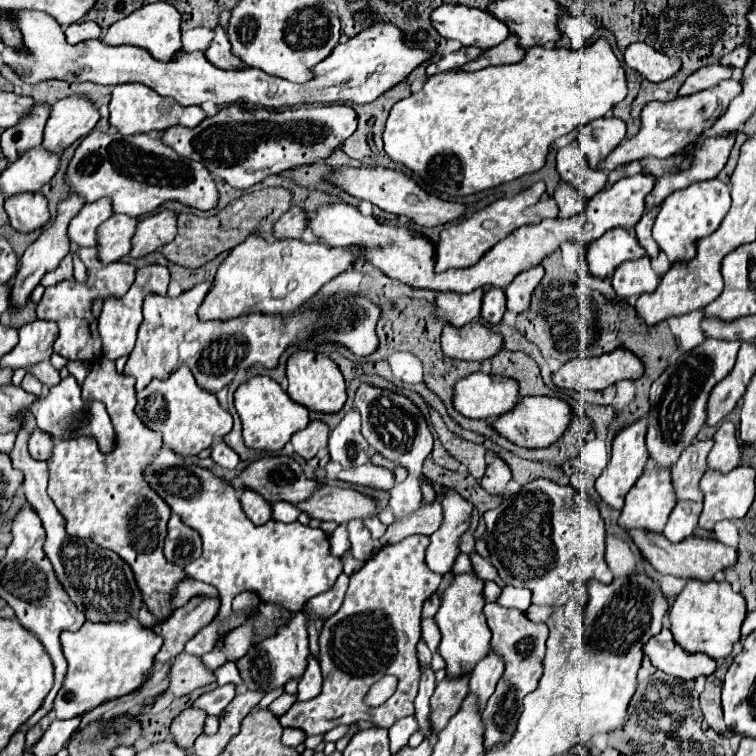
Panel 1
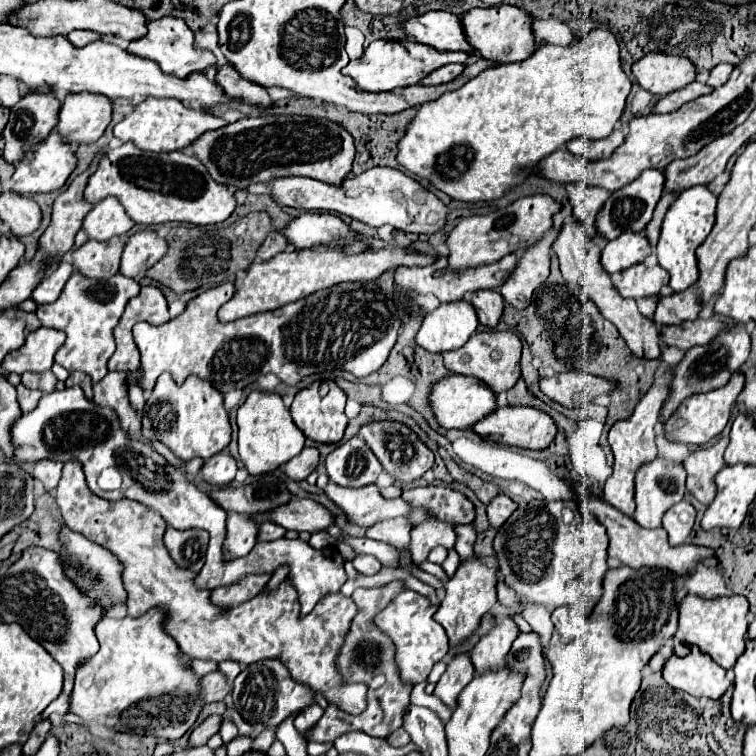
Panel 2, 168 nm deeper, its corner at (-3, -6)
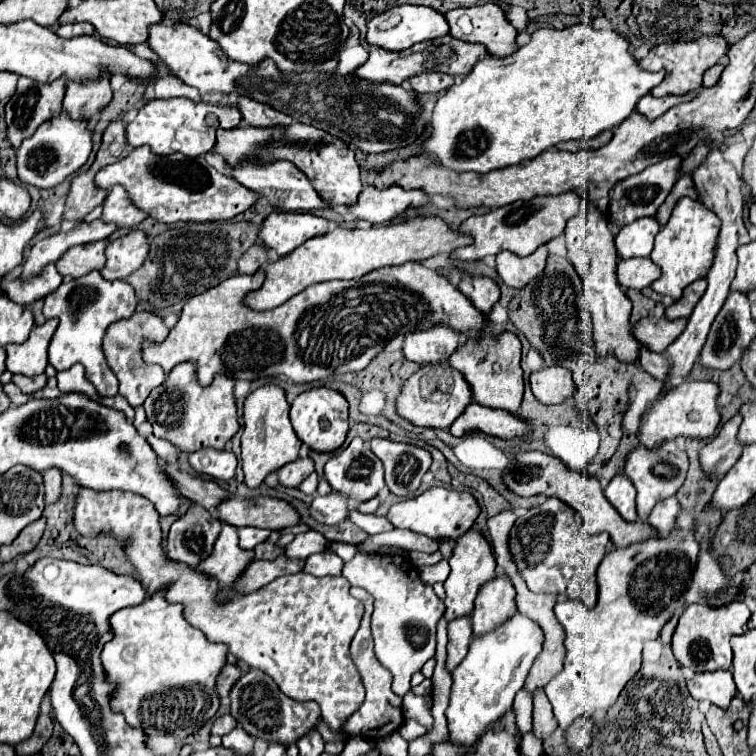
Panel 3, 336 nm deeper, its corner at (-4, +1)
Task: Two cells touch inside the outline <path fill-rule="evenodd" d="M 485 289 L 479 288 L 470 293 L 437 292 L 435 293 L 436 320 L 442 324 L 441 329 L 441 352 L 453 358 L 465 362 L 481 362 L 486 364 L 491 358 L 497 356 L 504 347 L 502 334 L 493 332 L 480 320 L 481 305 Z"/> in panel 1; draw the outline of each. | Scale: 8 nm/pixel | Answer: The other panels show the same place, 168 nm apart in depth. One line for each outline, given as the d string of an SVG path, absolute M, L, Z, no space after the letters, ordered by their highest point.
M479 288L470 293L437 292L435 293L436 320L454 328L480 320L481 305L485 289Z
M475 319L462 328L442 324L441 352L453 360L484 365L503 350L504 343L502 334L493 332L482 320Z

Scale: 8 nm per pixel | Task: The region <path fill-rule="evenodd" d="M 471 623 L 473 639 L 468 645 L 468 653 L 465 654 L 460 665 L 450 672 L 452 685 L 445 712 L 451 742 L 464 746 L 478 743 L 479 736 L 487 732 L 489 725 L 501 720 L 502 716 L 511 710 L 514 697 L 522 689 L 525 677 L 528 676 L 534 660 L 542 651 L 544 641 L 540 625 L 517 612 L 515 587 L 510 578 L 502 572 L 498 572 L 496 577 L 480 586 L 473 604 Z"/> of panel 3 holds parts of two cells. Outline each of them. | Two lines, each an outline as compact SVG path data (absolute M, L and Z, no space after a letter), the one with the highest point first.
M502 572L480 586L471 613L473 636L488 633L517 613L516 592Z
M519 612L488 633L473 636L468 653L450 672L452 679L446 719L451 742L464 746L478 743L491 723L501 720L513 707L514 697L522 689L525 677L542 651L544 634L540 625Z

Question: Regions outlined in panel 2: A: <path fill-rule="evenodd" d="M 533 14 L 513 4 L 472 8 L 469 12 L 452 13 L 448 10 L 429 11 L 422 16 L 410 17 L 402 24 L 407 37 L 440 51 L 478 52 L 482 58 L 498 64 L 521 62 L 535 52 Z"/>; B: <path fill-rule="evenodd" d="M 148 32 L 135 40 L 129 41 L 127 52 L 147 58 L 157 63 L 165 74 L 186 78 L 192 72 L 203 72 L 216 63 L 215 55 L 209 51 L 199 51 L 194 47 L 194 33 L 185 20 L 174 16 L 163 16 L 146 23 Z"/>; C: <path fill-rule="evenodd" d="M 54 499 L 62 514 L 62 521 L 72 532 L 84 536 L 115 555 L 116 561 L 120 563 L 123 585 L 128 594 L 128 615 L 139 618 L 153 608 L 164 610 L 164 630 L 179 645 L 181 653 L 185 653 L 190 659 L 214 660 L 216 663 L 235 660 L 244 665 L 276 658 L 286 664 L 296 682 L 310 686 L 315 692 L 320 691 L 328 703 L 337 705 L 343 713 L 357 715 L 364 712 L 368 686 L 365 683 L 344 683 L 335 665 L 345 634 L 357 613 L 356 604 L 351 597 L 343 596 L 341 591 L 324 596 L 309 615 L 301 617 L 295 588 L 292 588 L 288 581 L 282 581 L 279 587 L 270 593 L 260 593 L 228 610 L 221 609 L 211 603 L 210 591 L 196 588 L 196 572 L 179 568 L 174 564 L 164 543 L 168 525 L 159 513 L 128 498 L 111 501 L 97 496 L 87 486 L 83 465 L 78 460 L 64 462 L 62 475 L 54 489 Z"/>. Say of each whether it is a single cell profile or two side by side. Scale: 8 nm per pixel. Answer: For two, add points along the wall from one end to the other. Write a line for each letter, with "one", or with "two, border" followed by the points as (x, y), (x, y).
A: two, border (461, 14), (462, 27), (466, 38), (476, 50)
B: one
C: one

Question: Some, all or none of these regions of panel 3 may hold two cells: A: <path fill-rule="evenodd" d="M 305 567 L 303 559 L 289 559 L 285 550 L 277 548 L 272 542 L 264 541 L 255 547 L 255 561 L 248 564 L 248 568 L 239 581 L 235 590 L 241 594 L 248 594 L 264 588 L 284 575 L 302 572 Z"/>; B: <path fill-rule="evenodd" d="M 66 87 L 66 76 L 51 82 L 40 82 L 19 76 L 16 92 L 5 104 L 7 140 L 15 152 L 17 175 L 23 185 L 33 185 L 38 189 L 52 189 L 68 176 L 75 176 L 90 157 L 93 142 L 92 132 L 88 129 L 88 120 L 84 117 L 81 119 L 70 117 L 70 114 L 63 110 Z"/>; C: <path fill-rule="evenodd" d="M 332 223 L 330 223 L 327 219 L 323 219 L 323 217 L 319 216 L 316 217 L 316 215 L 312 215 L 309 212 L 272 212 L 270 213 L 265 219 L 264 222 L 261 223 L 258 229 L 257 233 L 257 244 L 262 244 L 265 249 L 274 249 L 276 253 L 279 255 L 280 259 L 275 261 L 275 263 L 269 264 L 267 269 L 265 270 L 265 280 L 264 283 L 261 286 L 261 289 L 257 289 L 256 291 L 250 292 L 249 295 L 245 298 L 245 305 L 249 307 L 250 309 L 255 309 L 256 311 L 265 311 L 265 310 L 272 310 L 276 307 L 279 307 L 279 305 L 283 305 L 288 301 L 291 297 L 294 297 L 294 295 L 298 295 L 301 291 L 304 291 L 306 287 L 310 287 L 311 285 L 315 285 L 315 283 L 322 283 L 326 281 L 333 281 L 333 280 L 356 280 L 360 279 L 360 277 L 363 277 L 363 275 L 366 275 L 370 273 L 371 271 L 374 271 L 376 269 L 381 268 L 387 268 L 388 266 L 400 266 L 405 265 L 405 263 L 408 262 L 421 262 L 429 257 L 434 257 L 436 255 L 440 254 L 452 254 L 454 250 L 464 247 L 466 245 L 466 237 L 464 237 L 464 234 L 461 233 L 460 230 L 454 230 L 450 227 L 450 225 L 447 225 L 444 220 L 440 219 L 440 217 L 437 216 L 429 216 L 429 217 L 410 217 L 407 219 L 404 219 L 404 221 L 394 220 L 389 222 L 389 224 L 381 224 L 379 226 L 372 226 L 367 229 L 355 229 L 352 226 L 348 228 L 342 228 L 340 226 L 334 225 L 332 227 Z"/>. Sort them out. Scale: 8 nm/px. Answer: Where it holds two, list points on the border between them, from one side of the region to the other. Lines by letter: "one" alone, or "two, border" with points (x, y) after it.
A: two, border (284, 554), (279, 554), (270, 559), (255, 560)
B: two, border (63, 110), (48, 118), (14, 151)
C: two, border (332, 228), (323, 234), (308, 238), (280, 258)

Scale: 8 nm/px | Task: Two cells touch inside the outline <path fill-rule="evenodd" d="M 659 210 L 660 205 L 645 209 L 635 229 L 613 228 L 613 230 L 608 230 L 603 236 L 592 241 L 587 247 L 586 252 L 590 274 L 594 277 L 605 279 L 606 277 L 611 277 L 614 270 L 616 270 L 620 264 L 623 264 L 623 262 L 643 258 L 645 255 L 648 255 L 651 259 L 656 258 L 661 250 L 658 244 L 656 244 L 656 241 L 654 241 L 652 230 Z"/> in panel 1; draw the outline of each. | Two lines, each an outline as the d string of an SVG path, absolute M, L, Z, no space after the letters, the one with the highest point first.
M653 206L653 208L645 209L642 218L640 218L638 224L635 226L635 234L640 243L640 246L646 250L647 255L654 259L661 251L656 241L652 236L653 224L656 216L660 210L659 206Z
M613 228L592 241L587 247L586 259L592 276L605 279L628 260L636 260L647 255L640 246L635 229Z

